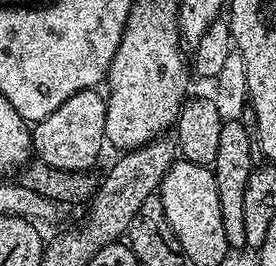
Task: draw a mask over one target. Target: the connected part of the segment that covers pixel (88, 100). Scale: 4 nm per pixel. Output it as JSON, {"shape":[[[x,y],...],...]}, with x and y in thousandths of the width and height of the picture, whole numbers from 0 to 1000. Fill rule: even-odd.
{"shape":[[[315,331],[283,353],[254,353],[196,429],[127,455],[116,500],[116,568],[127,598],[167,609],[210,639],[315,647],[344,635],[362,568],[384,556],[388,372],[351,335]],[[362,357],[362,361],[359,361]]]}

